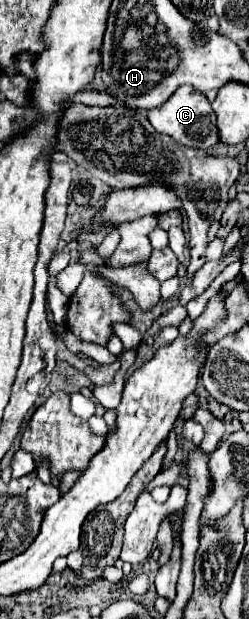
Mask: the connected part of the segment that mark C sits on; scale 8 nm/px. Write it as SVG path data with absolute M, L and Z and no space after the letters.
M188 86L178 88L160 108L150 108L146 116L156 132L168 134L178 144L202 148L202 146L214 146L218 142L216 140L216 120L214 120L216 116L212 116L210 102L206 100L204 94L196 92L194 88L188 88Z

